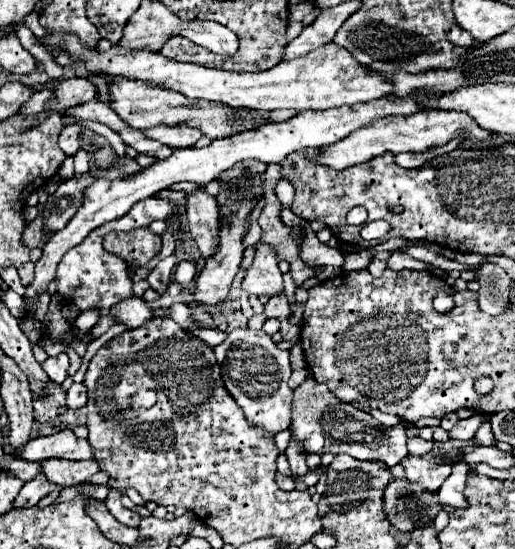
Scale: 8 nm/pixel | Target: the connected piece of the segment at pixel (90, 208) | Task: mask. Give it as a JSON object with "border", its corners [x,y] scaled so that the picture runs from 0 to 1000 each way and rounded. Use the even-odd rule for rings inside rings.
{"border":[[[800,166],[792,169],[792,177],[765,177],[765,173],[750,173],[746,180],[730,180],[718,188],[695,188],[695,191],[668,191],[656,199],[629,199],[629,202],[590,202],[579,206],[575,213],[548,220],[548,224],[517,224],[501,235],[485,235],[474,242],[458,242],[450,250],[439,253],[416,253],[408,264],[381,271],[381,268],[365,268],[365,271],[338,271],[330,286],[303,293],[291,304],[280,304],[276,311],[245,322],[245,326],[221,326],[221,330],[206,330],[194,326],[186,333],[179,333],[167,344],[163,355],[163,370],[151,381],[151,388],[140,395],[140,403],[120,417],[109,421],[97,439],[82,450],[82,468],[70,475],[70,494],[66,494],[66,512],[58,519],[50,519],[50,537],[47,537],[47,566],[43,577],[62,577],[66,563],[70,563],[70,545],[78,537],[82,526],[93,523],[93,515],[105,508],[109,501],[109,483],[117,479],[120,464],[140,454],[144,446],[151,446],[155,439],[163,439],[163,432],[202,410],[206,403],[229,399],[237,392],[245,392],[260,370],[268,370],[272,362],[295,359],[303,355],[311,344],[322,344],[338,333],[350,330],[377,330],[384,337],[404,337],[408,330],[416,330],[427,315],[443,311],[447,304],[454,304],[466,293],[482,293],[482,290],[497,290],[509,297],[548,297],[563,279],[586,271],[586,268],[629,268],[629,264],[645,264],[668,250],[676,250],[676,242],[683,242],[687,235],[699,235],[707,228],[715,228],[718,220],[734,220],[742,213],[753,209],[804,209],[812,202],[823,202],[823,177],[831,169],[823,166]]]}

